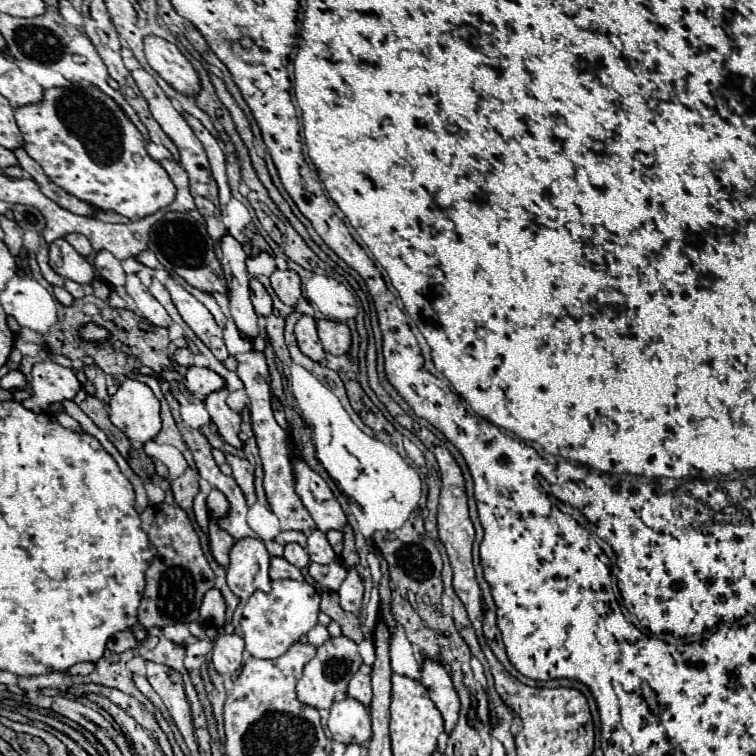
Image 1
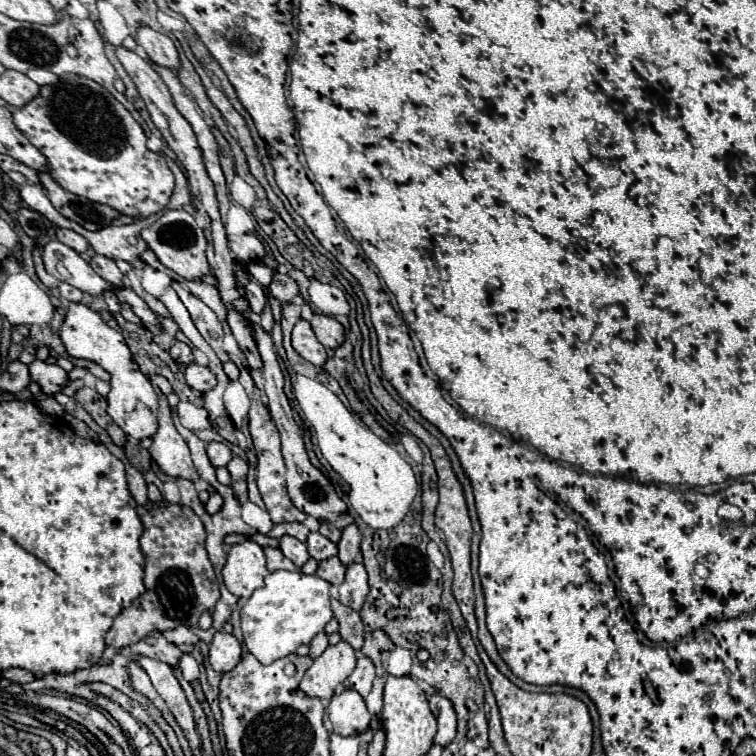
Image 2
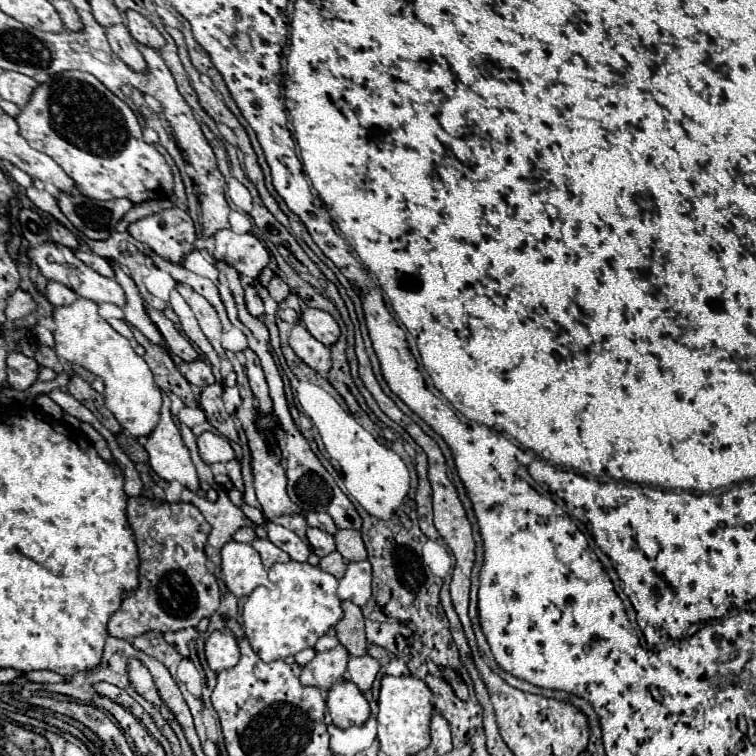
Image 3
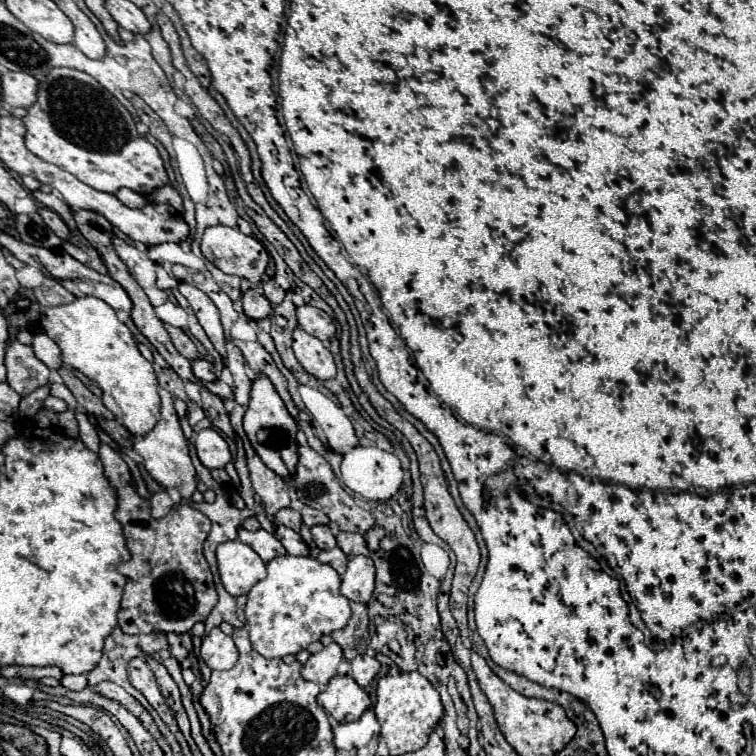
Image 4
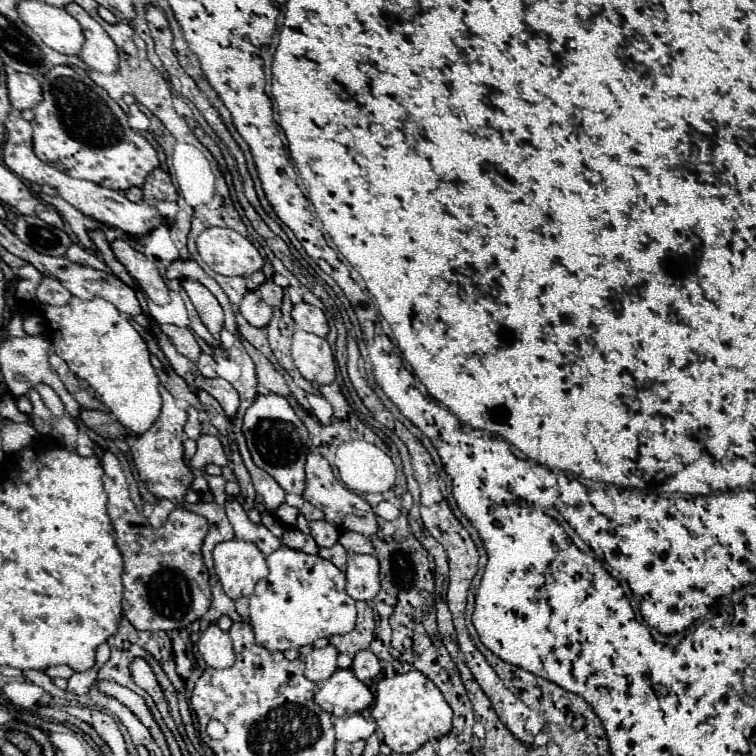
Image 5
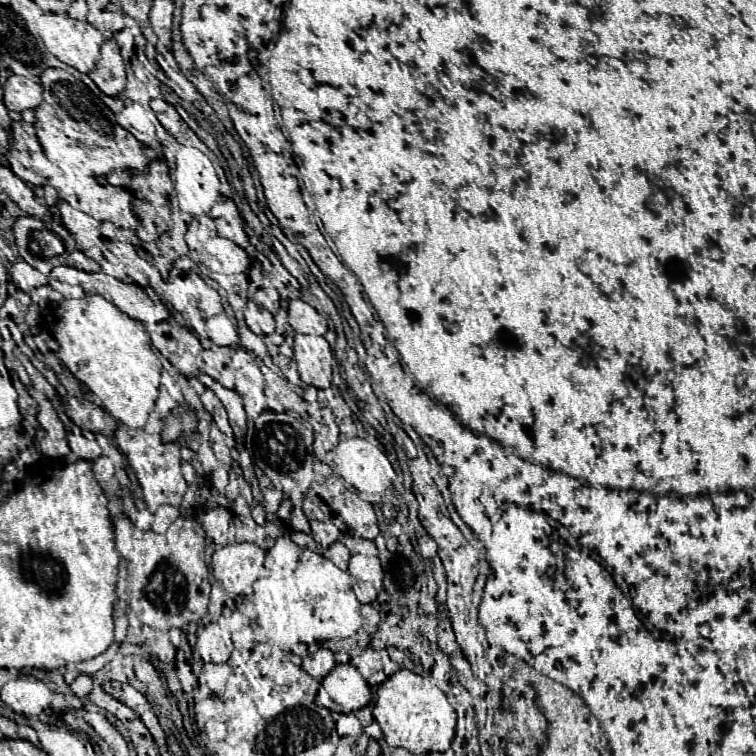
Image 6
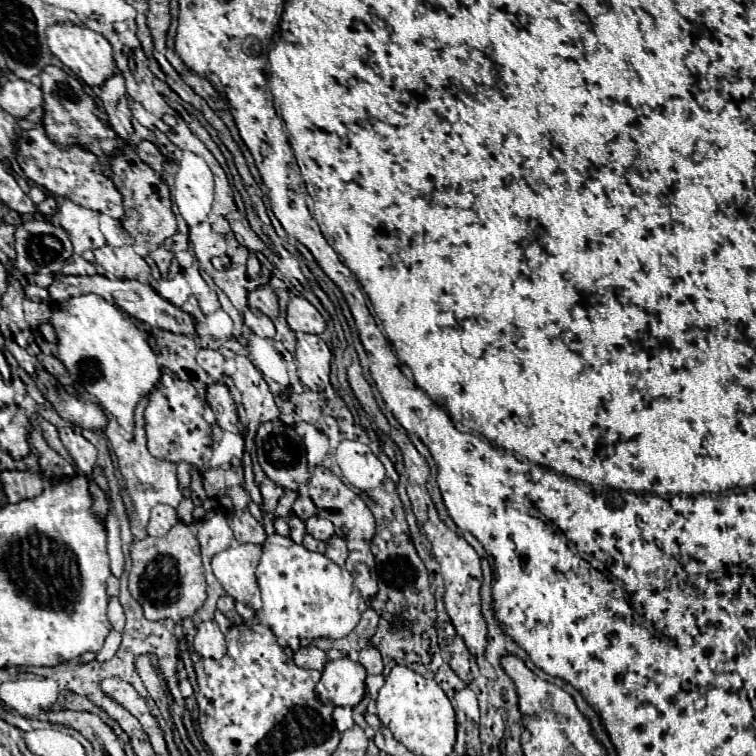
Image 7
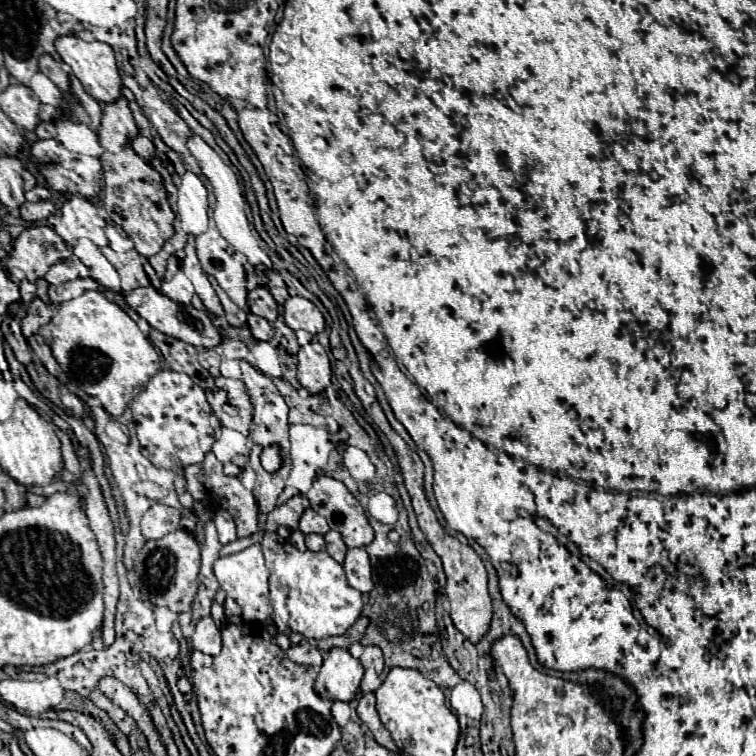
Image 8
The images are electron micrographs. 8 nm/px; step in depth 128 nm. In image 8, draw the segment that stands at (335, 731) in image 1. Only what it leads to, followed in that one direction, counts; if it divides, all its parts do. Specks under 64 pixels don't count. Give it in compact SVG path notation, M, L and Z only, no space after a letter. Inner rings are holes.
M332 648L316 678L314 690L324 700L352 702L360 688L364 668L348 650Z

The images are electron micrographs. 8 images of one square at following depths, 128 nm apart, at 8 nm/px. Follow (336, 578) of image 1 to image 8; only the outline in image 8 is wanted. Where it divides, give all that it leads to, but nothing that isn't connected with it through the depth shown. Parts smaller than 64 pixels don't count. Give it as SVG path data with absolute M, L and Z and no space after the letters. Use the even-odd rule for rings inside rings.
M330 530L326 536L326 544L328 544L328 554L336 560L336 562L344 562L344 556L346 556L346 544L342 540L342 536L336 532L336 530Z

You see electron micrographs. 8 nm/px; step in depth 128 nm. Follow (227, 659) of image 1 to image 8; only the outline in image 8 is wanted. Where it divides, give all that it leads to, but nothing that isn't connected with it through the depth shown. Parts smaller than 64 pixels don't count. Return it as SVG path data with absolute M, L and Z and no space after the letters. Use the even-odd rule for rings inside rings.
M210 616L202 618L196 624L196 632L192 636L192 648L200 650L208 656L216 656L222 650L222 638L220 638L220 630L214 624L214 620Z

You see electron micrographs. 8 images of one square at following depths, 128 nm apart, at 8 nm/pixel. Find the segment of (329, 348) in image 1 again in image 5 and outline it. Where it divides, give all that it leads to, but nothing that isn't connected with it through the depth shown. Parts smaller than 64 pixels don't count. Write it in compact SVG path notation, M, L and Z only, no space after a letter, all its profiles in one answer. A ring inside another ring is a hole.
M300 302L292 308L292 318L296 322L296 326L304 332L310 332L310 334L316 334L320 338L326 338L328 334L328 320L326 320L326 314L316 308L316 306L310 306L306 302Z

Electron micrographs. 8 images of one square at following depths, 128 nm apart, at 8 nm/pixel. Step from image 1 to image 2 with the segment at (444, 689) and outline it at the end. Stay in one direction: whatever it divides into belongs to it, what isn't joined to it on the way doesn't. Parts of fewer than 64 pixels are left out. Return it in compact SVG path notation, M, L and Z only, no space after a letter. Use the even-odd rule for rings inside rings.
M436 692L430 696L430 710L432 710L432 714L438 720L438 732L436 732L434 744L438 744L438 746L444 748L456 736L456 714L452 710L450 700L438 696Z

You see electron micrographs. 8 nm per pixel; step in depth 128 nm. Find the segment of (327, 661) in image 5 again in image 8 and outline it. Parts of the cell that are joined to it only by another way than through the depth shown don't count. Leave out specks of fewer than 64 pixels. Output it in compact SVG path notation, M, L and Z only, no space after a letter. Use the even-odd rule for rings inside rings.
M306 638L300 644L290 646L286 650L286 654L296 664L308 664L308 666L314 666L316 670L320 670L320 666L322 666L322 654L320 654L320 650L316 646L310 646Z

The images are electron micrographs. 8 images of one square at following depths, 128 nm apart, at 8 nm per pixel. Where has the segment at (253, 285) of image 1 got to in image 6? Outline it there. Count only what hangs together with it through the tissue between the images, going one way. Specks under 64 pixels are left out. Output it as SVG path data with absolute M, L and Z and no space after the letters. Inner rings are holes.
M247 302L243 315L248 328L254 334L266 336L266 334L275 332L275 319L272 318L272 314L266 312L266 310L262 310L262 308L258 308L254 302Z

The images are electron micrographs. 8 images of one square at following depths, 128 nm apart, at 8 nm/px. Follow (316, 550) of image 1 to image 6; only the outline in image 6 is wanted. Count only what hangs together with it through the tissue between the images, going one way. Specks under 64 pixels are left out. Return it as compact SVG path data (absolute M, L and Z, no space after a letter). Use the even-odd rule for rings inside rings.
M312 520L310 526L312 526L312 538L314 538L322 548L326 548L326 546L330 546L332 542L338 540L340 530L338 530L332 522L328 522L328 520L322 520L322 522L320 522L320 520Z

